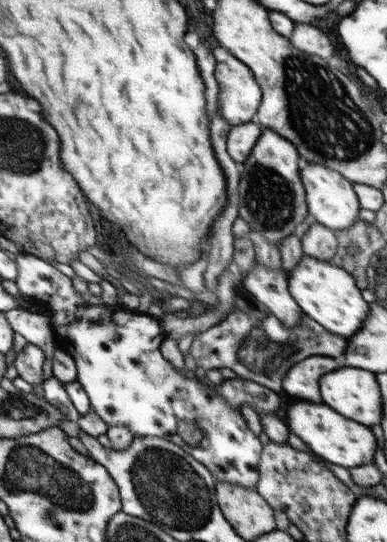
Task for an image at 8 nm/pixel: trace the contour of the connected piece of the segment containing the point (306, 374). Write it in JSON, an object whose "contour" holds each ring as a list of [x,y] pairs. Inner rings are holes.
{"contour":[[[310,356],[302,362],[296,362],[282,378],[281,388],[292,396],[310,402],[322,402],[318,394],[318,378],[330,370],[336,370],[336,362],[332,358]]]}

